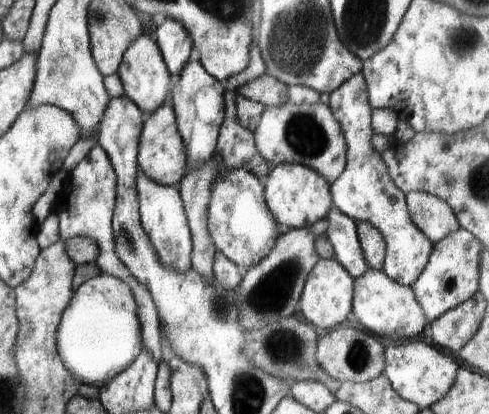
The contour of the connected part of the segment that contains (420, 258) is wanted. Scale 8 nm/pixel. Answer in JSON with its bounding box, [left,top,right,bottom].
[329,72,433,287]

